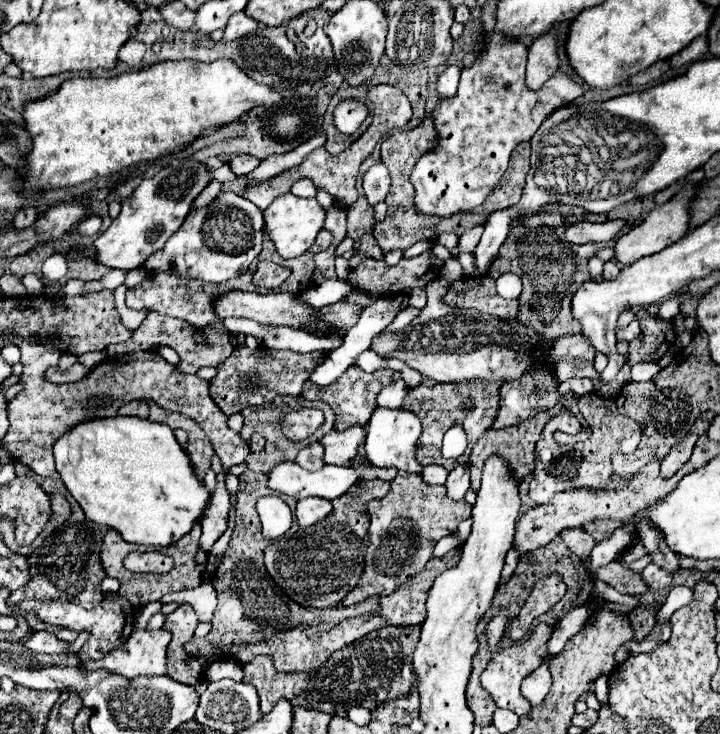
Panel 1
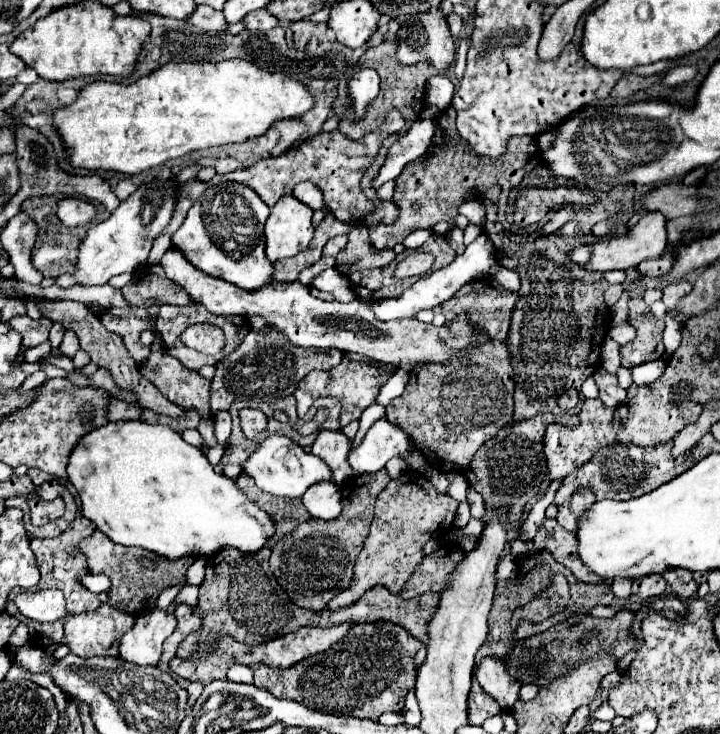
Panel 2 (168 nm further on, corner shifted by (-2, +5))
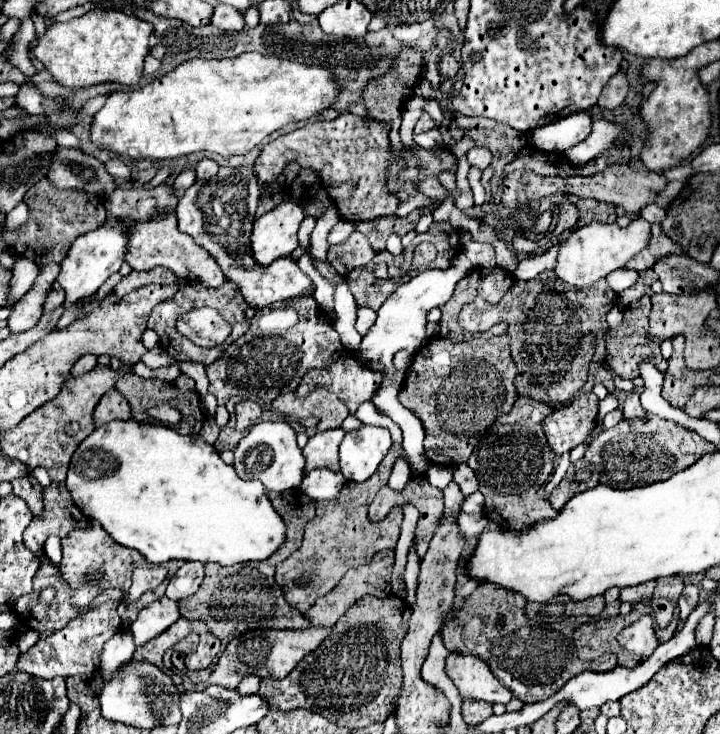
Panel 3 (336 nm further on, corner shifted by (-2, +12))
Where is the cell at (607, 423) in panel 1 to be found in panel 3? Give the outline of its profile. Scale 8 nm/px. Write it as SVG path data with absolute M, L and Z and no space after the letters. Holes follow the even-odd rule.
M583 392L567 408L551 412L543 420L543 432L557 456L571 452L583 444L597 426L599 398L593 392Z

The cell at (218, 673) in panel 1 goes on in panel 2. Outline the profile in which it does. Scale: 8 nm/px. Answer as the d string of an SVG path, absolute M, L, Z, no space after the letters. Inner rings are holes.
M233 665L229 671L227 671L227 679L231 681L237 681L237 683L253 683L253 671L247 667L247 665Z

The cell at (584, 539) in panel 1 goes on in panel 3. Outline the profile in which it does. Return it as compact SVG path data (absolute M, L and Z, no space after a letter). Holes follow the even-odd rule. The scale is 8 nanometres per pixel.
M577 462L577 464L569 466L565 478L563 478L561 484L557 486L557 490L551 494L549 502L551 502L551 506L553 506L557 512L559 512L559 510L561 510L561 508L563 508L575 494L585 492L585 490L589 490L589 488L595 488L595 486L599 484L599 476L597 476L597 472L593 472L591 478L589 478L587 482L577 482L577 480L575 480L577 472L579 472L583 466L585 466L583 462Z

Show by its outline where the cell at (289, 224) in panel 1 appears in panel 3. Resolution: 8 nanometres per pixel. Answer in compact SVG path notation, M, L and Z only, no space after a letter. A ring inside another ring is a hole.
M291 200L281 202L273 210L265 212L253 226L253 258L259 264L269 266L273 260L289 256L297 248L297 232L299 232L303 218L305 218L305 210Z

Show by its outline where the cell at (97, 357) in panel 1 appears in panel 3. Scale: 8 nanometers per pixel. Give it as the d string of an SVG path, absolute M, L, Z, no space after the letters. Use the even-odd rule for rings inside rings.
M85 354L85 356L81 356L81 358L75 362L75 366L73 366L73 376L81 376L81 374L93 370L95 364L97 364L97 356L95 356L95 354Z

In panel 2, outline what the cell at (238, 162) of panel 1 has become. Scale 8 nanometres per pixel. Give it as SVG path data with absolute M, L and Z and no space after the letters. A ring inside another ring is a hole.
M221 157L221 159L217 159L217 161L213 163L213 169L215 169L217 175L231 173L231 171L235 171L237 167L241 167L241 163L235 161L235 159L231 159L231 157Z

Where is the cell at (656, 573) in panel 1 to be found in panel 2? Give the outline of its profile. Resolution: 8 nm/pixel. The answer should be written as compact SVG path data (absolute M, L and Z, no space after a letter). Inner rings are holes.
M647 575L647 577L641 577L633 583L629 601L631 603L643 603L643 601L649 601L653 597L663 595L665 589L667 589L667 581L661 575Z

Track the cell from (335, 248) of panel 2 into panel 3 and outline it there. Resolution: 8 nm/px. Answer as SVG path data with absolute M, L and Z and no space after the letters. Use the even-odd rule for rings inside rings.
M339 220L339 224L329 232L329 244L331 246L335 246L335 244L341 244L341 242L345 242L349 236L351 236L351 232L355 230L355 224L353 222L347 222L347 220Z

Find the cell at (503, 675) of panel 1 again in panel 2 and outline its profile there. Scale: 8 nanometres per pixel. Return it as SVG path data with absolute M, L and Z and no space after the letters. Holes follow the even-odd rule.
M483 657L475 667L475 679L483 687L483 691L493 697L501 709L511 709L519 695L519 685L509 677L505 665L493 657Z

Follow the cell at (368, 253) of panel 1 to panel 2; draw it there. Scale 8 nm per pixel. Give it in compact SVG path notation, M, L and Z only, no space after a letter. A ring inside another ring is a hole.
M365 225L353 227L349 233L349 243L337 257L337 267L343 265L359 265L361 269L373 269L373 267L385 267L395 259L395 253L391 249L377 251L369 243L369 231Z

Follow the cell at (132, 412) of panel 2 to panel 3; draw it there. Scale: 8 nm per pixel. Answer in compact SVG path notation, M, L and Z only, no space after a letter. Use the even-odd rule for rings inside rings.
M109 390L95 408L95 426L107 424L109 420L129 420L129 404L117 390Z

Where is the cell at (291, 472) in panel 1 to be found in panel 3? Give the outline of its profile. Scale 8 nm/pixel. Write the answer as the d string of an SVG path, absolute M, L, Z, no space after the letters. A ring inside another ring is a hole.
M259 422L235 448L233 468L243 480L261 480L267 490L287 492L299 488L305 476L305 456L297 446L297 434L287 422Z

